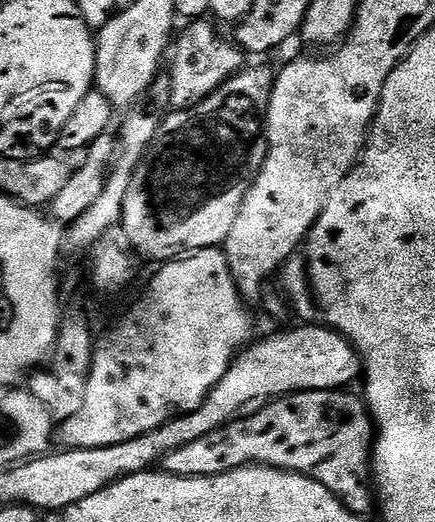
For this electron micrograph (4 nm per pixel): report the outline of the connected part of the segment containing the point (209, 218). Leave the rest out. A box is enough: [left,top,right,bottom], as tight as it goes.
[120,62,276,262]

